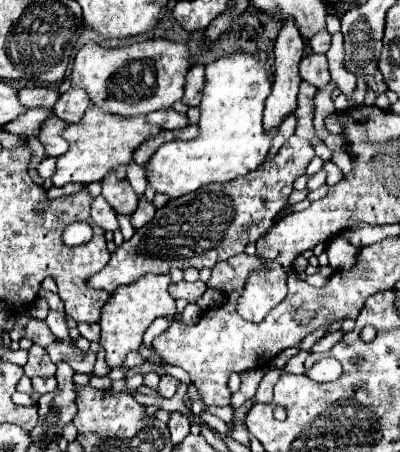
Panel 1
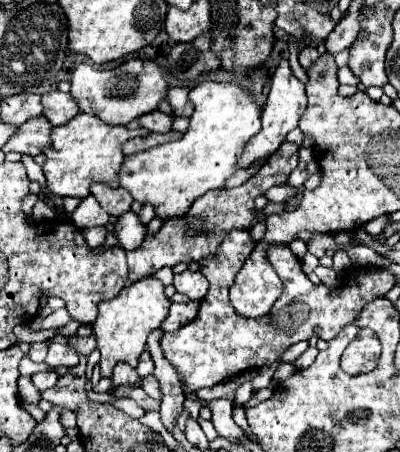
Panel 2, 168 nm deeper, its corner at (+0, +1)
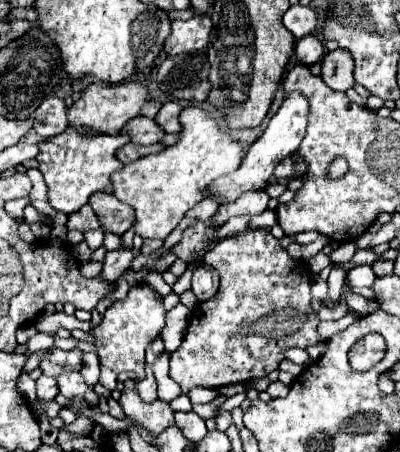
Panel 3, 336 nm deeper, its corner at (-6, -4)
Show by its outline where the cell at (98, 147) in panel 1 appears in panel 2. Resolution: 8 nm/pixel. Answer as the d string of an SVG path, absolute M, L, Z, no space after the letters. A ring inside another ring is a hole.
M78 113L66 125L52 129L52 145L44 149L46 163L44 175L48 189L58 197L86 197L90 185L100 181L110 187L118 187L118 173L124 161L122 145L132 137L144 137L144 129L128 129L124 125L108 125L96 115Z

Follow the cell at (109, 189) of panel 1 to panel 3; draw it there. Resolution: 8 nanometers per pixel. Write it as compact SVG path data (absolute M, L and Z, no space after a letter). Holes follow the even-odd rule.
M96 192L88 200L90 208L100 220L100 226L104 232L112 232L116 236L122 236L132 224L134 224L134 210L126 204L122 204L114 194Z

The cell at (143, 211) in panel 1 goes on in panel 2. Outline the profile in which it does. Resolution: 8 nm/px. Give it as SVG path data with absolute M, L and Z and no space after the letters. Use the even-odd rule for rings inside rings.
M128 211L116 219L116 237L120 241L120 247L124 249L136 249L146 237L146 225L140 221L140 217L134 211Z

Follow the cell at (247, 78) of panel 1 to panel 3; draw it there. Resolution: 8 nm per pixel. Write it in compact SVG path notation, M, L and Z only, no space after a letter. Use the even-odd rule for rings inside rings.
M188 106L180 114L182 130L174 146L158 154L144 156L110 176L114 196L134 208L134 232L142 238L164 240L184 218L184 214L204 198L204 190L220 176L234 172L242 158L242 146L230 136L222 134L218 122L198 106Z

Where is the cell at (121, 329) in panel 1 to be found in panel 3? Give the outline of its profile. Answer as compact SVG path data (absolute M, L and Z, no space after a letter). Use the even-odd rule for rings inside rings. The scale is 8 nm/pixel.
M148 284L132 286L122 302L116 302L106 310L104 320L96 328L92 328L94 346L100 358L100 384L104 388L112 392L122 372L132 372L138 380L144 376L144 350L160 334L164 322L166 310L154 296L154 288Z

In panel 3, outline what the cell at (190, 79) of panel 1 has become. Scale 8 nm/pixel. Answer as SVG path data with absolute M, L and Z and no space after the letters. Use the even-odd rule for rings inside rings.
M166 102L158 114L154 116L154 120L162 126L164 132L170 132L170 134L178 134L180 132L180 122L178 122L178 116L182 112L182 106L176 104L176 102Z

